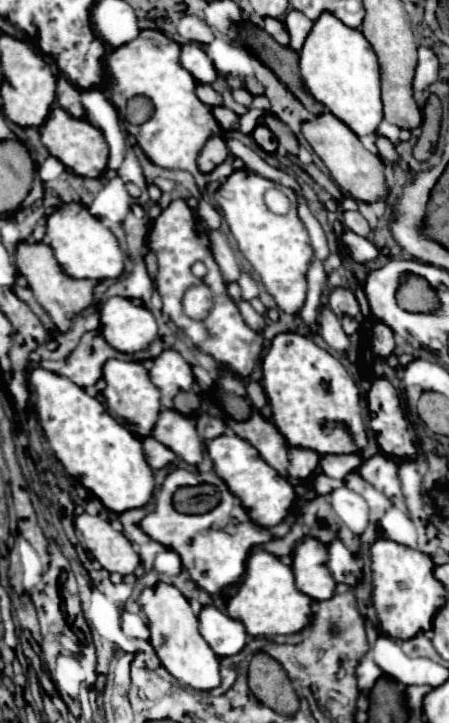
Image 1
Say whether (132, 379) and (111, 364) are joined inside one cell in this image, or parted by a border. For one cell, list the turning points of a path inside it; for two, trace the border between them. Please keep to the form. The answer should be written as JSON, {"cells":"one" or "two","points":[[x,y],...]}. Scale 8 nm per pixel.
{"cells":"one","points":[[122,370]]}

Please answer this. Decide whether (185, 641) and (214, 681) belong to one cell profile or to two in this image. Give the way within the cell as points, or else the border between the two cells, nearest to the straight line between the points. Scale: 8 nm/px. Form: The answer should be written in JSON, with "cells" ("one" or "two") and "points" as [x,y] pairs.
{"cells":"one","points":[[196,659]]}

